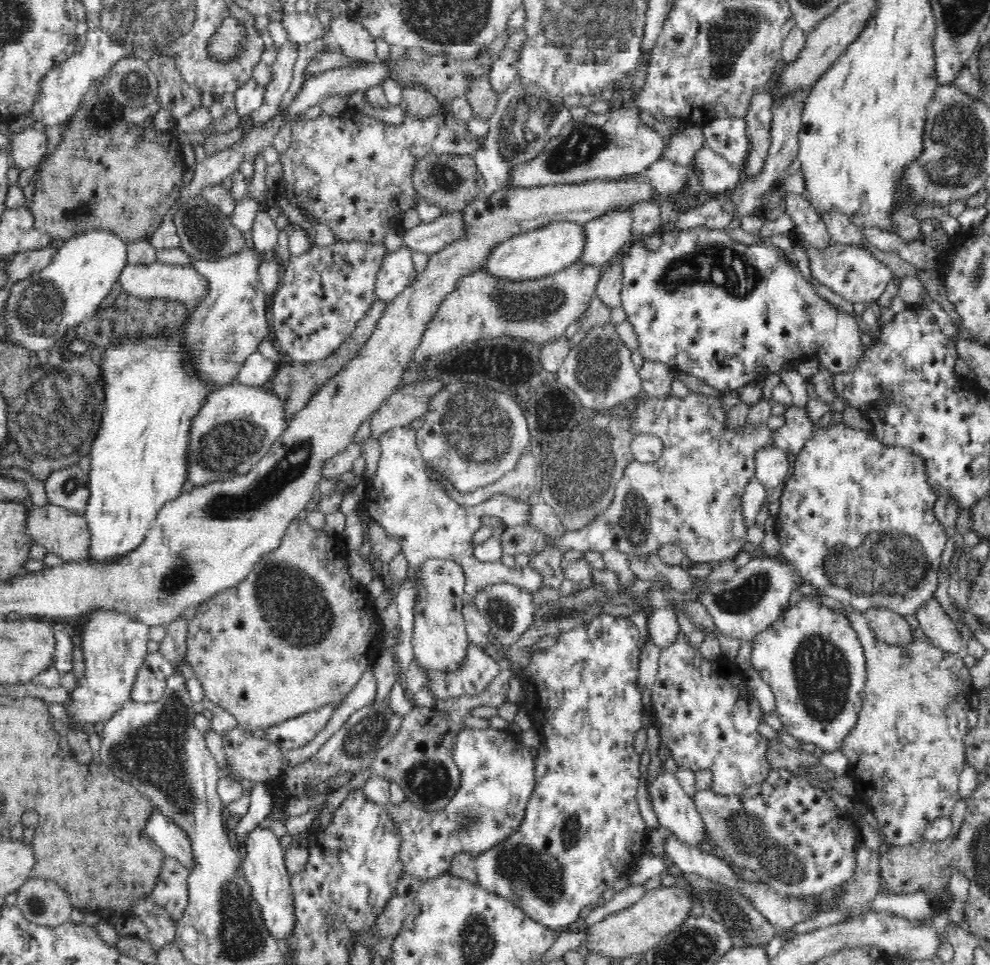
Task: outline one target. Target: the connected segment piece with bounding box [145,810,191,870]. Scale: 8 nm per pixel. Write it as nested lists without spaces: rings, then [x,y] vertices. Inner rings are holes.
[[[158,810],[151,811],[145,819],[145,832],[164,855],[178,859],[189,870],[191,846],[184,831],[174,821]]]

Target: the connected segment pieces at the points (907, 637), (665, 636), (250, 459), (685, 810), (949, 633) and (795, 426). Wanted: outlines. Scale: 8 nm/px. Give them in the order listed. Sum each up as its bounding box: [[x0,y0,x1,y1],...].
[[863,607,914,648],[647,608,681,649],[186,383,287,488],[649,766,707,846],[916,598,967,654],[774,405,814,456]]

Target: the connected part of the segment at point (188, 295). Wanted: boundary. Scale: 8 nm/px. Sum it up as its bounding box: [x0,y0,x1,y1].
[119,261,210,307]

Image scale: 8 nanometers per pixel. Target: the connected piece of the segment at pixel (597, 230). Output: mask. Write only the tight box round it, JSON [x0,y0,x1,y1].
[574,210,635,269]

